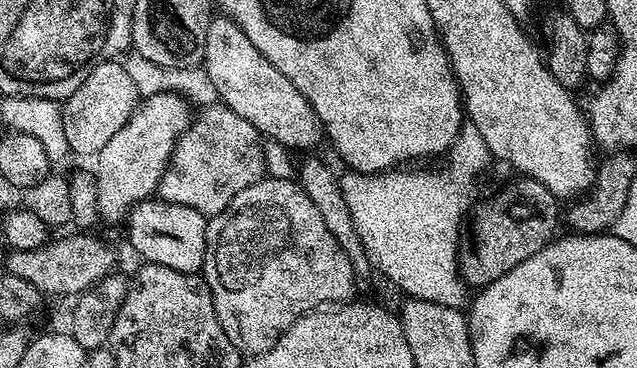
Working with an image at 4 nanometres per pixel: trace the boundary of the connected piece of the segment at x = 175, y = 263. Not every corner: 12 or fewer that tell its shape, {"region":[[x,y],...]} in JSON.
{"region":[[158,197],[127,214],[146,263],[205,265],[207,216]]}

